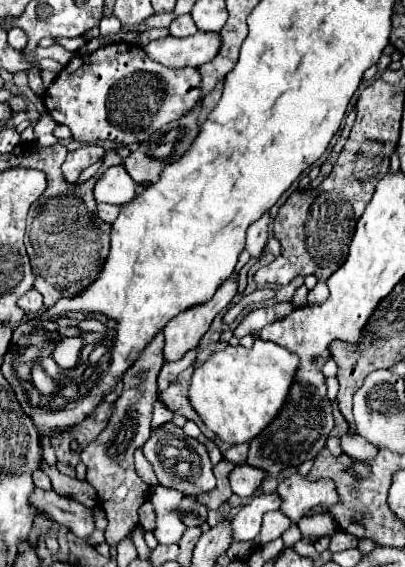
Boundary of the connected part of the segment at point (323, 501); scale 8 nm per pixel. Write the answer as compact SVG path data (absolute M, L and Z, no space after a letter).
M290 473L276 487L280 495L280 511L292 521L298 523L310 507L332 507L338 503L338 493L330 479L308 481L306 477L298 477L298 473Z

